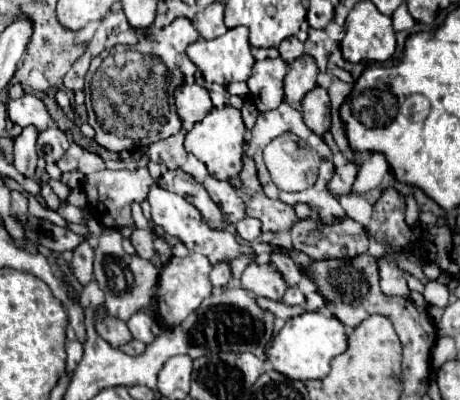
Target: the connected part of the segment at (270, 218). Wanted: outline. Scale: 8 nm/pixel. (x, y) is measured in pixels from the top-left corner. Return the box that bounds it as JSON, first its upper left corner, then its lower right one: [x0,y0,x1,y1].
[237,155,297,233]

